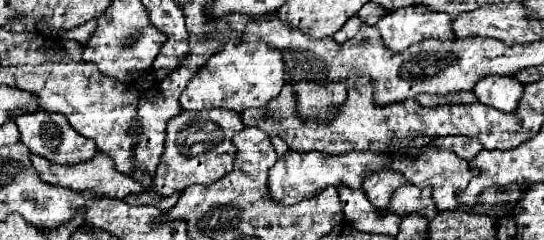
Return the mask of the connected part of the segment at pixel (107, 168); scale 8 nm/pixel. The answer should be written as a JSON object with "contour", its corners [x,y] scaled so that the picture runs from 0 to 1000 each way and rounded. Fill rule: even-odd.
{"contour":[[[176,642],[173,667],[162,667],[158,683],[140,683],[136,700],[121,700],[121,692],[107,692],[107,683],[92,683],[85,658],[77,650],[55,650],[59,667],[59,700],[66,708],[66,725],[74,733],[77,758],[85,767],[107,767],[118,783],[129,783],[136,800],[154,800],[154,792],[169,792],[176,808],[176,825],[228,825],[243,800],[265,800],[261,767],[239,750],[239,733],[221,733],[221,717],[213,717],[210,675],[202,675],[202,658],[195,642]]]}

